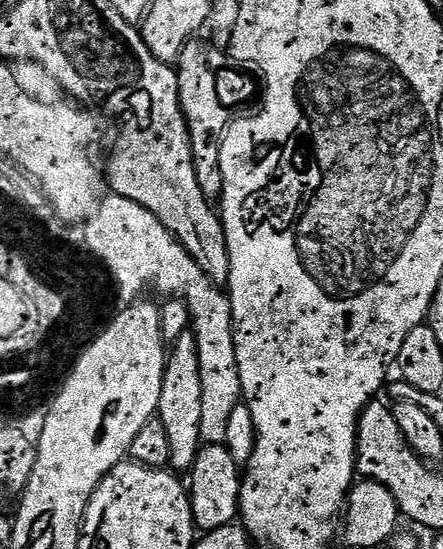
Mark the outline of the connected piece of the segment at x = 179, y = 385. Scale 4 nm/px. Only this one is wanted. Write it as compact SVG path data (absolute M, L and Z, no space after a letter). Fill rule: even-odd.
M184 332L181 337L174 339L172 346L175 347L170 347L167 355L167 366L163 369L161 400L157 416L161 420L161 424L165 424L165 433L169 436L170 469L175 472L187 472L197 460L199 451L204 445L201 436L201 356L194 333Z

